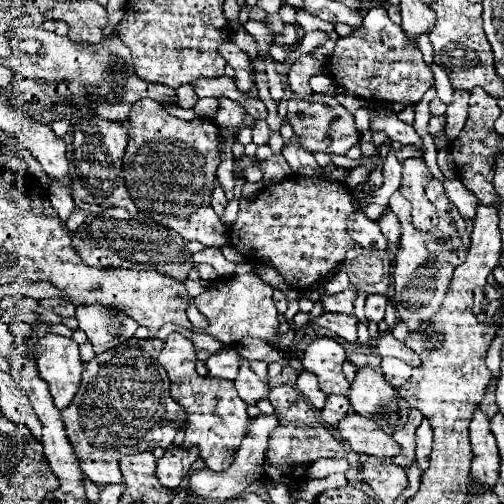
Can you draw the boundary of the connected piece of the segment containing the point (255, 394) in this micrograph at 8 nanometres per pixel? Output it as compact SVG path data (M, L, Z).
M243 359L239 375L235 379L235 387L239 391L239 395L247 401L247 405L255 405L261 399L269 397L269 385L265 385L249 367L249 361Z

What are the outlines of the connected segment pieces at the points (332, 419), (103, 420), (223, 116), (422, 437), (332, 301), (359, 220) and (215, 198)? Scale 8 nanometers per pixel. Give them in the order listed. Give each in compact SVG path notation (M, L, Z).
M329 395L327 403L325 403L325 409L321 411L321 417L327 425L335 427L349 411L351 411L351 403L345 395Z
M167 323L159 329L157 339L131 339L123 347L115 347L115 351L97 355L93 361L83 365L83 381L79 393L75 395L73 403L61 411L61 415L81 471L97 487L121 483L121 447L127 447L127 453L143 453L157 447L169 447L177 431L187 425L187 415L183 407L171 399L167 373L163 367L159 367L157 361L159 351L163 349L163 339L167 339L167 335L173 331L183 333L195 343L195 347L217 347L217 351L225 349L223 343L211 335L199 337L199 333Z
M219 97L219 103L221 103L221 107L217 111L219 127L221 129L235 129L237 125L241 125L241 121L245 117L245 109L227 97Z
M427 421L419 425L415 431L415 443L417 443L417 465L421 471L427 471L429 467L429 455L431 455L431 443L433 443L433 431Z
M345 289L341 293L325 297L321 301L321 305L323 305L323 311L327 311L327 313L351 313L353 299L355 299L355 289Z
M355 211L349 219L349 233L357 245L367 249L387 249L387 239L375 221L369 221L363 211Z
M215 183L215 189L213 189L213 195L211 195L211 207L215 209L215 213L217 215L223 215L223 211L225 211L225 207L227 207L227 197L225 197L225 191L223 191L223 187L219 185L219 183Z

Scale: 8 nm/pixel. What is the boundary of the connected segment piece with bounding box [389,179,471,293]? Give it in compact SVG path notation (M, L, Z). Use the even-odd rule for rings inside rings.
M431 179L427 183L425 193L427 193L429 201L435 201L437 215L439 215L439 223L437 223L437 227L433 231L419 231L419 229L413 227L411 217L409 217L409 203L399 191L395 191L391 195L391 199L389 199L389 207L399 217L399 223L401 223L401 241L399 241L397 259L395 259L395 271L393 271L395 291L397 293L405 291L405 285L413 285L415 279L435 279L435 277L447 277L449 279L453 275L455 267L465 261L465 255L469 251L471 239L469 239L465 221L459 215L457 207L447 199L441 181Z

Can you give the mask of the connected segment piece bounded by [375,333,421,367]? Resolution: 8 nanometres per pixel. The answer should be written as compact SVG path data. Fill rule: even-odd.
M391 333L387 335L381 335L377 339L377 345L375 345L377 353L379 355L391 355L391 357L397 357L401 361L405 361L407 365L411 367L417 367L421 361L419 361L419 355L415 351L411 351L403 341L397 341Z

